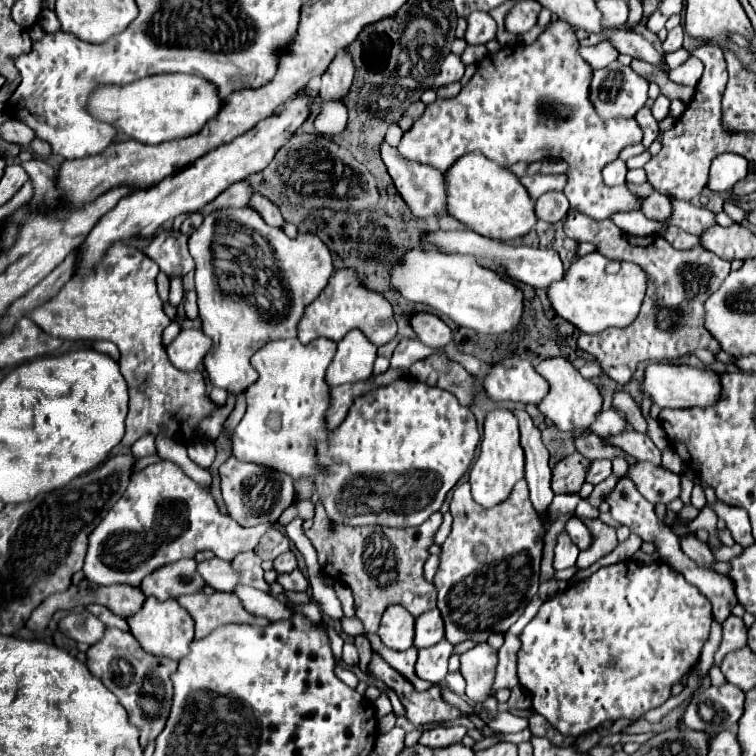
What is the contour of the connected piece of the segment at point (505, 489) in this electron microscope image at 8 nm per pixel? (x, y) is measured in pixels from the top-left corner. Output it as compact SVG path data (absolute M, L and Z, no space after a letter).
M494 409L484 417L484 431L480 443L480 455L476 463L470 467L468 483L472 487L472 497L482 507L494 507L496 503L504 501L514 483L524 477L524 453L520 447L520 433L518 433L518 419L508 409Z

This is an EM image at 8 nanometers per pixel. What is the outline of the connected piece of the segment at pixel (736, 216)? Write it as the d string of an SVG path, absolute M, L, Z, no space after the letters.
M731 200L725 202L723 210L737 223L741 223L745 218L745 211Z

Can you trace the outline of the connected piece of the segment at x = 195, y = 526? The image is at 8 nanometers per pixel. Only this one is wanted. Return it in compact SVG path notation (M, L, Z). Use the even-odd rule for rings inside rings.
M160 461L132 475L124 495L114 503L114 507L108 511L102 523L92 531L86 561L84 561L84 575L88 581L96 585L116 585L116 583L140 585L142 579L152 571L156 571L158 567L166 563L174 563L184 557L194 557L198 551L204 549L214 551L214 555L220 559L232 561L238 553L252 551L260 541L262 533L270 527L272 527L270 523L256 525L250 529L240 527L238 523L234 523L234 519L230 519L230 515L222 515L218 511L214 497L208 489L192 481L176 463Z

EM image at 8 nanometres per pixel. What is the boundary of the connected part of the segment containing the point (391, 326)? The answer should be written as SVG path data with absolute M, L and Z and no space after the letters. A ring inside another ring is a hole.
M340 269L330 277L322 295L318 295L306 307L304 317L298 325L298 339L304 345L318 339L318 337L340 341L352 329L360 329L368 337L370 343L380 347L380 345L386 345L388 341L394 339L398 327L396 327L392 305L380 293L364 289L352 269Z

